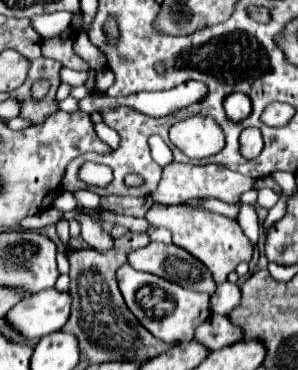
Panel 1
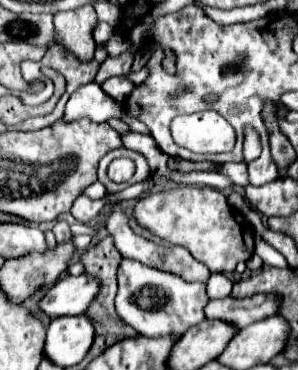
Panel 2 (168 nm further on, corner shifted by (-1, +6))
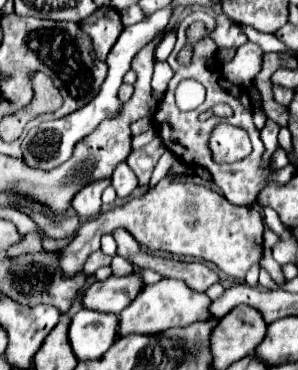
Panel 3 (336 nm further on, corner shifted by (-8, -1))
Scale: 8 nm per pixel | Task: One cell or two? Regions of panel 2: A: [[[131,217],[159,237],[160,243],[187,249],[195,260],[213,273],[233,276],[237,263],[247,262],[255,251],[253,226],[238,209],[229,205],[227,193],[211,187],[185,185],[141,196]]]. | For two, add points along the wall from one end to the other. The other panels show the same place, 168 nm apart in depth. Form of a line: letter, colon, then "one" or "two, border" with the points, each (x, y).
A: one

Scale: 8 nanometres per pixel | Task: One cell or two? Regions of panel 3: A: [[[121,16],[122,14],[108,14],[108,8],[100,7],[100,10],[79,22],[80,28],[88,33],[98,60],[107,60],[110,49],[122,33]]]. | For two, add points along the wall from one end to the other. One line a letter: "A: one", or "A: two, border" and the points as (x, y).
A: one

